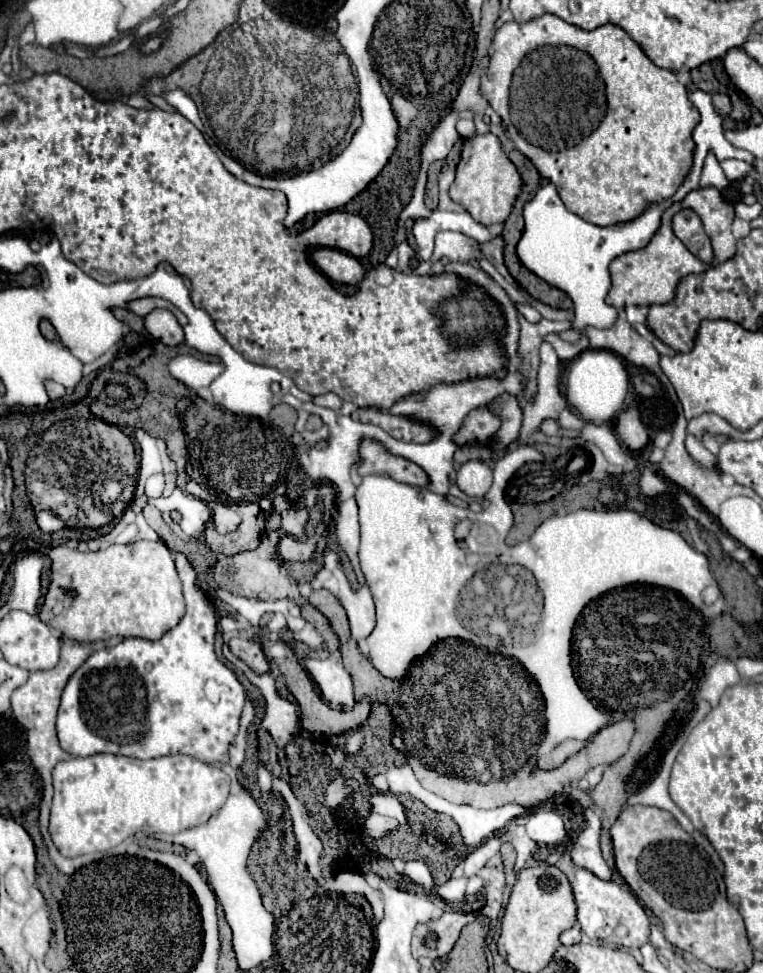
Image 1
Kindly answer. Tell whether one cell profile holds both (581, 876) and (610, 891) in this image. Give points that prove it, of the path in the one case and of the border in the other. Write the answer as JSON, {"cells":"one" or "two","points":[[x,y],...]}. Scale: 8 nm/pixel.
{"cells":"one","points":[[591,895]]}

